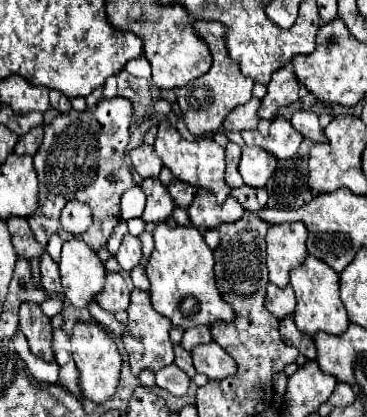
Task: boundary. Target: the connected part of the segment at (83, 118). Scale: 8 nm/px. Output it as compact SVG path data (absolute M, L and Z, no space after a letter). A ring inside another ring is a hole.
M114 97L114 99L102 99L96 107L86 109L84 113L72 109L68 113L58 115L50 125L44 125L44 139L42 139L40 149L34 155L34 169L36 169L38 181L40 181L40 195L38 195L40 197L40 207L38 207L38 211L34 213L34 219L30 219L28 225L30 225L36 241L46 249L46 253L54 259L54 263L60 263L62 245L66 241L74 239L74 235L66 233L60 227L60 221L58 221L60 211L68 201L72 201L72 199L84 201L92 209L94 221L92 221L90 229L82 235L76 235L92 251L98 251L98 249L106 247L106 241L112 235L114 225L118 225L118 221L120 221L120 197L124 195L124 191L134 187L132 173L126 165L126 145L128 145L128 139L130 139L130 131L128 131L130 115L132 115L130 103L126 103L126 99Z

